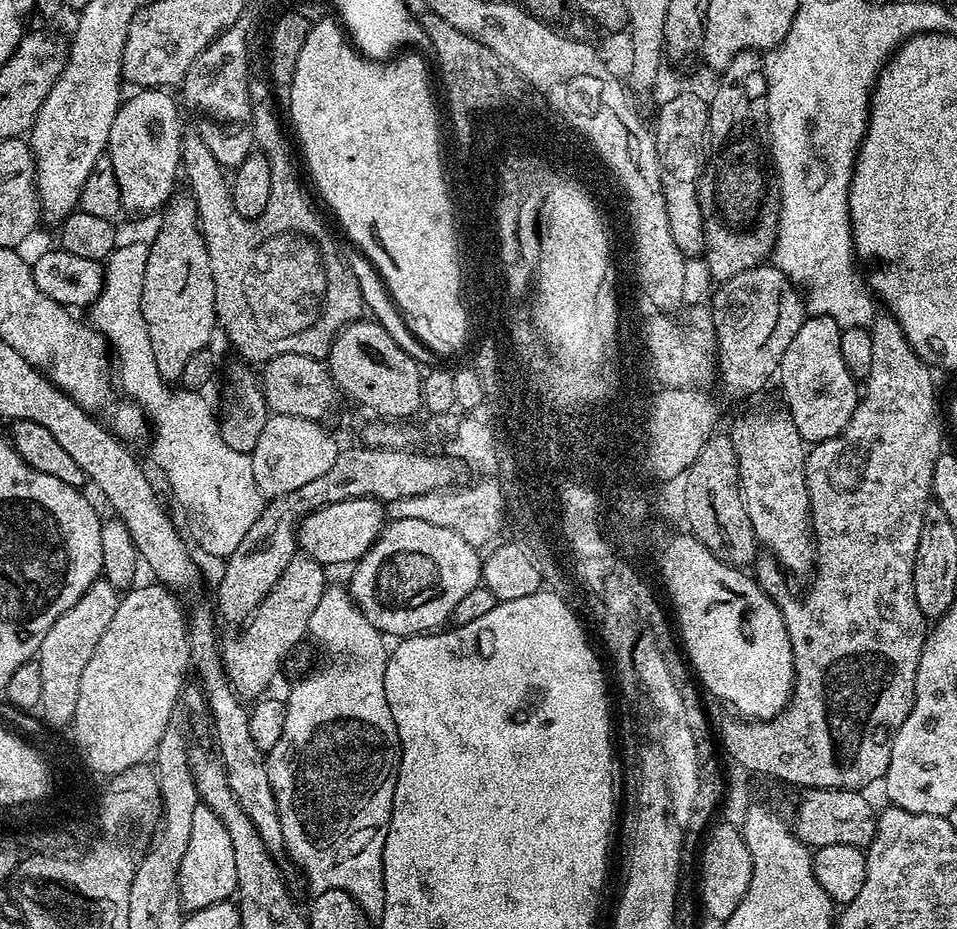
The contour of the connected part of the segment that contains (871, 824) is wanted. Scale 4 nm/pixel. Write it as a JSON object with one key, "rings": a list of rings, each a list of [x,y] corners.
{"rings":[[[806,788],[799,794],[794,831],[809,849],[815,850],[831,844],[867,849],[876,833],[878,812],[872,809],[863,791],[850,788]]]}

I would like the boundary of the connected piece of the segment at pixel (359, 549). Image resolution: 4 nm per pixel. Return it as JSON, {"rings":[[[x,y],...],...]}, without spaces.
{"rings":[[[372,497],[354,498],[334,502],[328,506],[322,506],[309,512],[300,522],[298,529],[298,544],[303,555],[312,556],[319,564],[331,566],[331,564],[355,565],[362,559],[366,550],[380,536],[386,523],[384,516],[385,505]]]}

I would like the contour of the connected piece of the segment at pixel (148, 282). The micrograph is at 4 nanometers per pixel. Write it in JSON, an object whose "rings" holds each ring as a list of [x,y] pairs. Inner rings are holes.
{"rings":[[[173,195],[163,209],[164,221],[156,232],[156,241],[148,244],[146,278],[142,280],[142,318],[150,334],[150,346],[158,362],[160,376],[167,382],[180,382],[186,362],[198,351],[207,349],[212,343],[212,331],[217,331],[216,291],[210,270],[210,254],[204,244],[204,233],[196,215],[196,201],[191,195]]]}

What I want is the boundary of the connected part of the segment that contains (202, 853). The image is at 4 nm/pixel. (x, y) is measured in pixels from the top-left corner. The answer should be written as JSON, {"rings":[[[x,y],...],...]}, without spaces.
{"rings":[[[201,802],[194,810],[188,849],[180,859],[180,903],[188,912],[225,903],[236,896],[237,882],[238,870],[234,866],[234,845],[230,842],[230,833],[226,826],[222,826],[222,818]]]}

